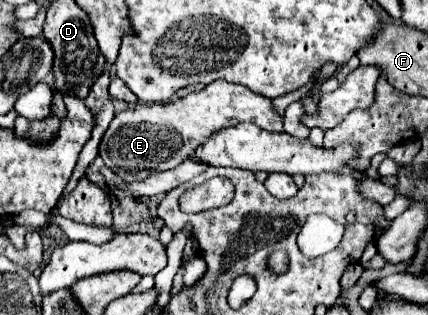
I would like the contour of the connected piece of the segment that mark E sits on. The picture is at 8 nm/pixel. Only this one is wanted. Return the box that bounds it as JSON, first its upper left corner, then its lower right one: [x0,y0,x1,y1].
[98,80,284,182]

